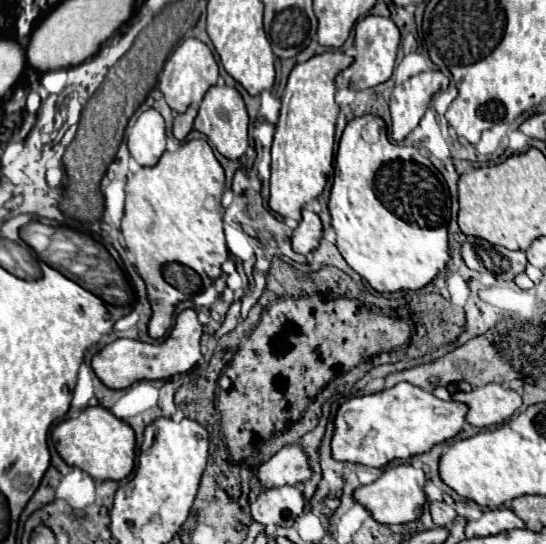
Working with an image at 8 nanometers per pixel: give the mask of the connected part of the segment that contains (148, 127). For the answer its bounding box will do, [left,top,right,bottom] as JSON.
[126,109,166,167]

